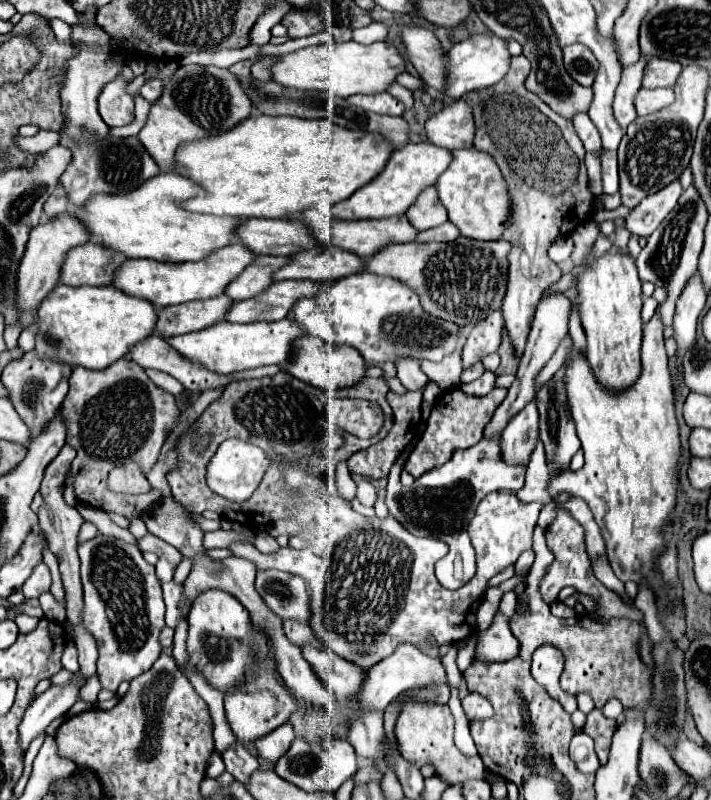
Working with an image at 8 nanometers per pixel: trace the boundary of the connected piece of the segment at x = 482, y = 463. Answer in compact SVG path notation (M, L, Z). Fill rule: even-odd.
M482 439L478 445L470 447L470 449L460 449L452 455L452 459L448 463L444 463L442 467L436 467L428 473L424 473L422 477L418 477L410 487L400 485L398 493L388 493L388 485L386 485L386 507L388 513L402 523L404 529L440 529L440 539L444 539L448 543L448 554L440 559L435 565L435 574L443 587L454 590L462 587L468 579L476 573L476 561L474 561L474 549L470 545L470 537L466 533L466 527L470 523L470 519L476 513L478 503L492 491L520 491L524 487L524 467L512 467L506 465L500 457L500 439Z

